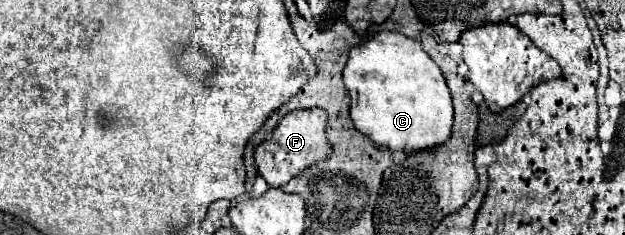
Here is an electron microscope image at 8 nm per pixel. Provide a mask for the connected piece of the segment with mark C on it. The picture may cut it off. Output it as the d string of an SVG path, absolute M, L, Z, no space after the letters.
M382 30L370 42L350 48L342 72L352 98L350 118L372 142L390 150L424 150L442 144L452 128L452 98L438 64L422 50L422 44L400 32Z

